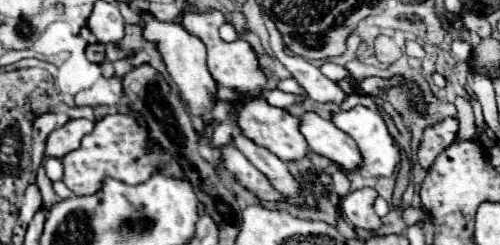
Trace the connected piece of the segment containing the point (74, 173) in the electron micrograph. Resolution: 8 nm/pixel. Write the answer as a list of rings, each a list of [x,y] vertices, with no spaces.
[[[108,115],[96,121],[96,127],[90,135],[82,139],[82,145],[76,151],[70,151],[62,157],[64,163],[64,183],[76,195],[92,195],[100,189],[104,177],[114,177],[118,181],[138,185],[156,173],[152,161],[162,157],[160,147],[148,141],[146,129],[140,127],[128,115]]]

